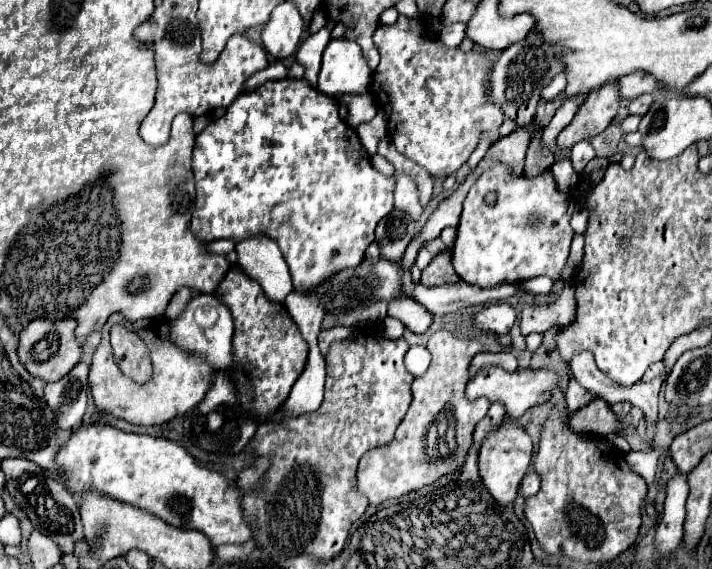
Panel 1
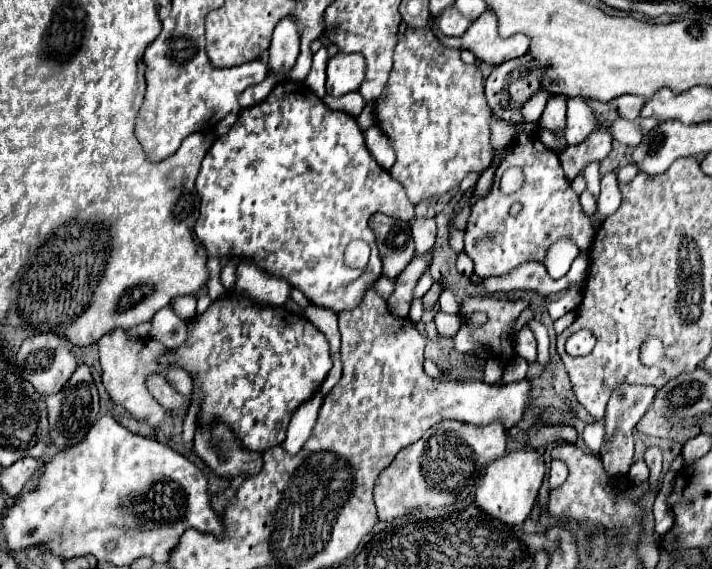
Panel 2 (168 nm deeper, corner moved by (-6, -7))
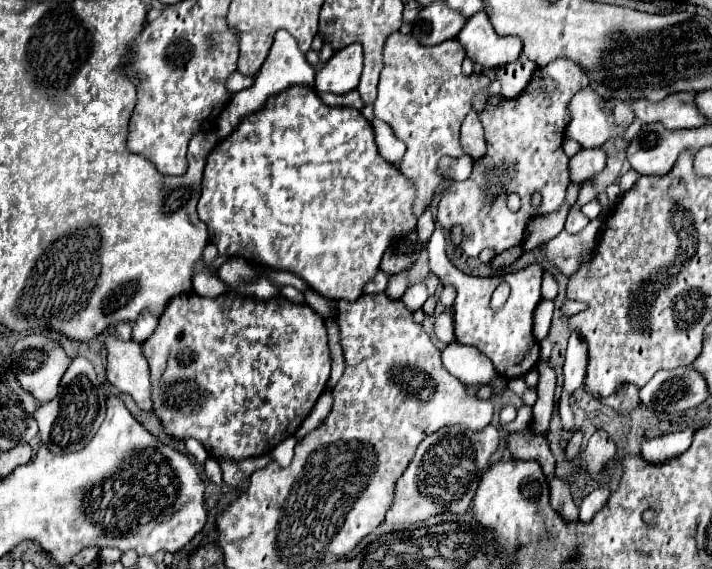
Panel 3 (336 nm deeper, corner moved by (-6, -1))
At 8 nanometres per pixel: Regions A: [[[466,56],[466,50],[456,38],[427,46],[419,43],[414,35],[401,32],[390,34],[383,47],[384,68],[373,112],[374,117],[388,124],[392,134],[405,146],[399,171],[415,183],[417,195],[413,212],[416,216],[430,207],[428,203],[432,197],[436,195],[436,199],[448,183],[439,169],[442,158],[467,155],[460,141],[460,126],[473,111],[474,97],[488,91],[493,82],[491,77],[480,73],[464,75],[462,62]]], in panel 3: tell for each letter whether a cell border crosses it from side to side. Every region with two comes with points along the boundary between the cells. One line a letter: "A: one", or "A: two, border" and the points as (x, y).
A: one

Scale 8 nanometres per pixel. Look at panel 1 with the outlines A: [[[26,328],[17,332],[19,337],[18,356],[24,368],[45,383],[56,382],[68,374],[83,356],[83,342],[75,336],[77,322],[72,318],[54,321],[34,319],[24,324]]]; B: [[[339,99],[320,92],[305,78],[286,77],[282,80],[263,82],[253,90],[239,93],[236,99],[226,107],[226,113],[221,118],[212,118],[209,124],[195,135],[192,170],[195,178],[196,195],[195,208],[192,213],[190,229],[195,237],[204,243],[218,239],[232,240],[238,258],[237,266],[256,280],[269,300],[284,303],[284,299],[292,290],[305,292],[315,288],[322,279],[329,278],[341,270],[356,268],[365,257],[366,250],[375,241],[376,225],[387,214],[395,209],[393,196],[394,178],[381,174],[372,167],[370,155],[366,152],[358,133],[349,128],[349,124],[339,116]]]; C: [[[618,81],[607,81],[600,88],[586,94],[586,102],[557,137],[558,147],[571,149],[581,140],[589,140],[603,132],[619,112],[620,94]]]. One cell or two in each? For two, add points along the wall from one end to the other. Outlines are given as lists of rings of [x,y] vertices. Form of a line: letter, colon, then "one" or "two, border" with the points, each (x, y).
A: one
B: two, border (235, 243), (249, 235), (266, 235), (277, 246), (287, 265), (292, 284), (295, 288)
C: one

